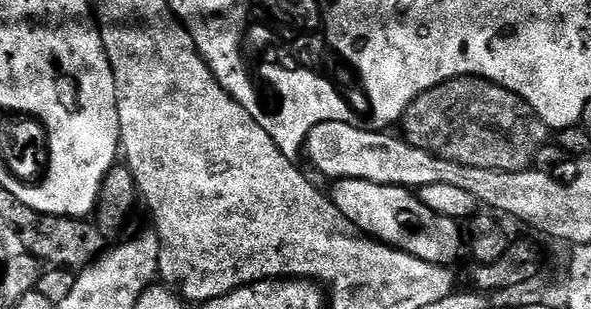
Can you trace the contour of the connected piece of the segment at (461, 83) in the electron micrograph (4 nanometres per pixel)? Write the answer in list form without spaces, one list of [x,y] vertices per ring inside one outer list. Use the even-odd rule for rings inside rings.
[[[452,78],[449,82],[435,86],[433,90],[428,90],[423,98],[417,98],[412,103],[411,109],[402,119],[402,125],[404,125],[403,137],[414,148],[422,148],[426,152],[430,152],[442,160],[450,160],[454,164],[466,164],[470,168],[482,168],[483,170],[493,170],[494,172],[522,172],[523,170],[533,169],[534,163],[540,157],[540,151],[550,142],[550,138],[548,138],[550,127],[536,115],[534,108],[530,108],[530,104],[526,104],[526,100],[522,100],[522,96],[518,96],[514,92],[510,92],[485,78]]]

